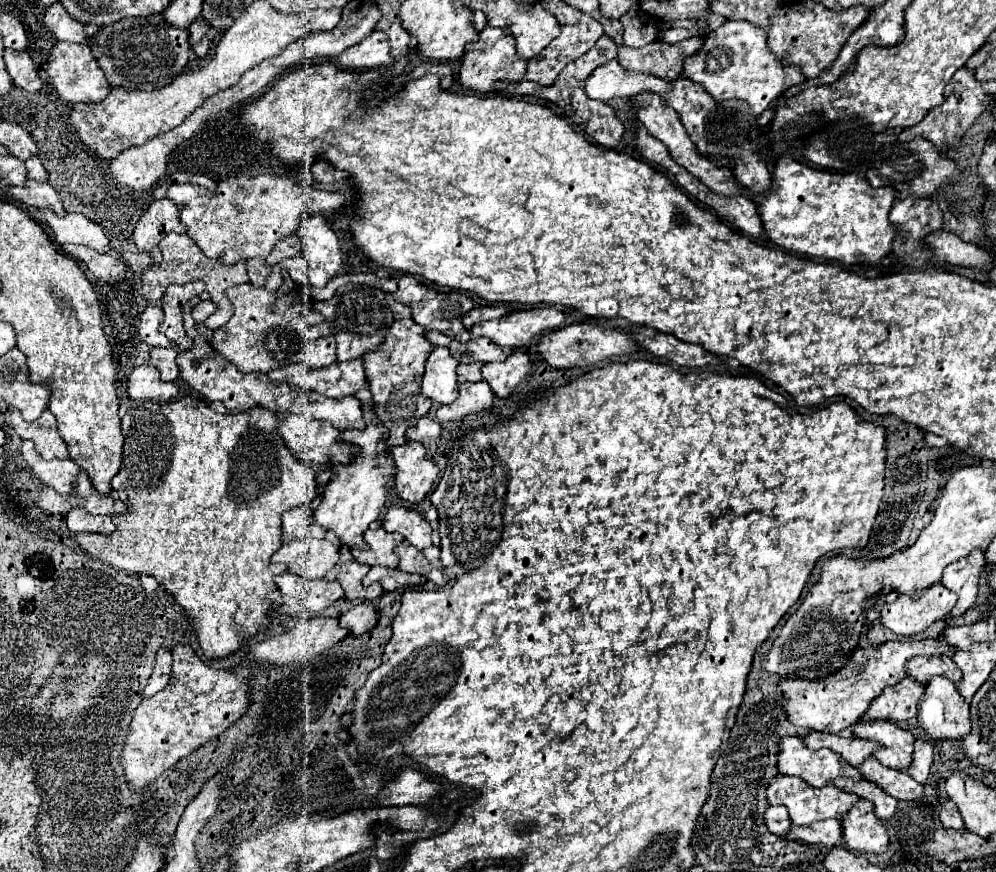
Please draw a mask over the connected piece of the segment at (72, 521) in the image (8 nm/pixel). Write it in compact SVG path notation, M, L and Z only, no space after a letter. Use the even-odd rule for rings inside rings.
M73 508L67 518L67 528L71 532L99 532L99 534L111 534L115 524L111 522L111 516L93 516L85 508Z

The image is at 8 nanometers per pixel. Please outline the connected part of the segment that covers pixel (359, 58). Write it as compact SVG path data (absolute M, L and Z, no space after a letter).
M383 32L369 34L363 42L351 46L347 52L337 56L337 64L349 70L357 70L357 72L385 68L393 62L395 60L391 58L391 46Z

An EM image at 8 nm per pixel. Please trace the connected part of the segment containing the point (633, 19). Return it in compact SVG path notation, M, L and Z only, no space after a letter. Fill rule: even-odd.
M635 6L627 14L623 14L619 18L619 22L625 28L625 32L623 32L625 46L641 48L641 46L647 46L659 38L661 20L643 12L639 6Z

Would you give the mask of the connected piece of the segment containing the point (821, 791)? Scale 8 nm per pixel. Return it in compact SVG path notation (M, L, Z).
M777 776L777 780L771 780L771 784L767 786L765 796L767 796L769 804L787 806L791 822L797 826L807 826L811 822L819 822L819 820L827 820L827 818L841 818L855 804L855 800L859 800L859 796L855 796L851 792L843 792L835 786L813 788L795 776Z

